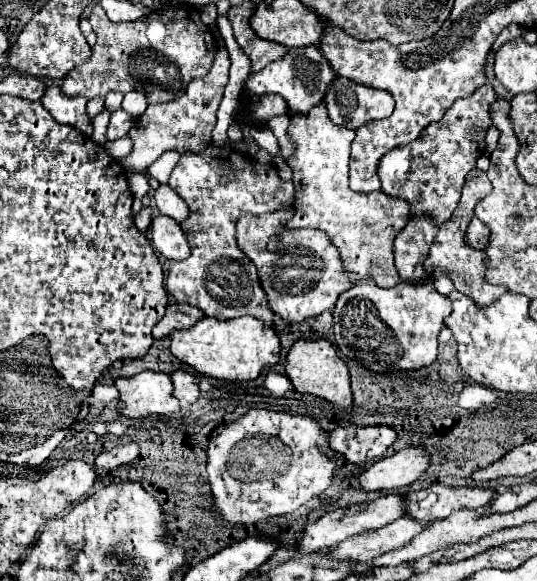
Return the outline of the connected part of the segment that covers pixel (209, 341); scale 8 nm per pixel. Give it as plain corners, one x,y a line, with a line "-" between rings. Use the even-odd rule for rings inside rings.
204,316
192,328
172,332
170,352
204,376
222,380
254,380
266,364
278,362
280,338
264,322
250,316
234,320

